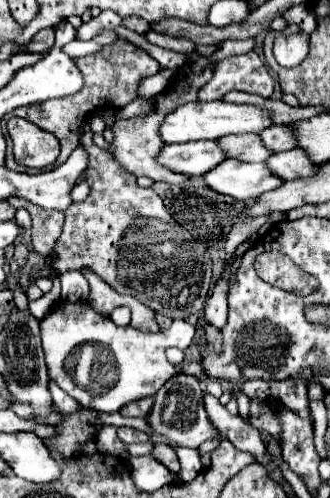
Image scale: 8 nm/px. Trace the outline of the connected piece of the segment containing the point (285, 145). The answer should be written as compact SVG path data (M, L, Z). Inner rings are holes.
M273 124L269 130L261 130L259 138L261 138L261 142L265 142L265 146L269 146L269 150L273 150L273 152L283 152L283 150L295 148L295 140L293 140L293 136L291 136L291 130L285 128L285 126Z

